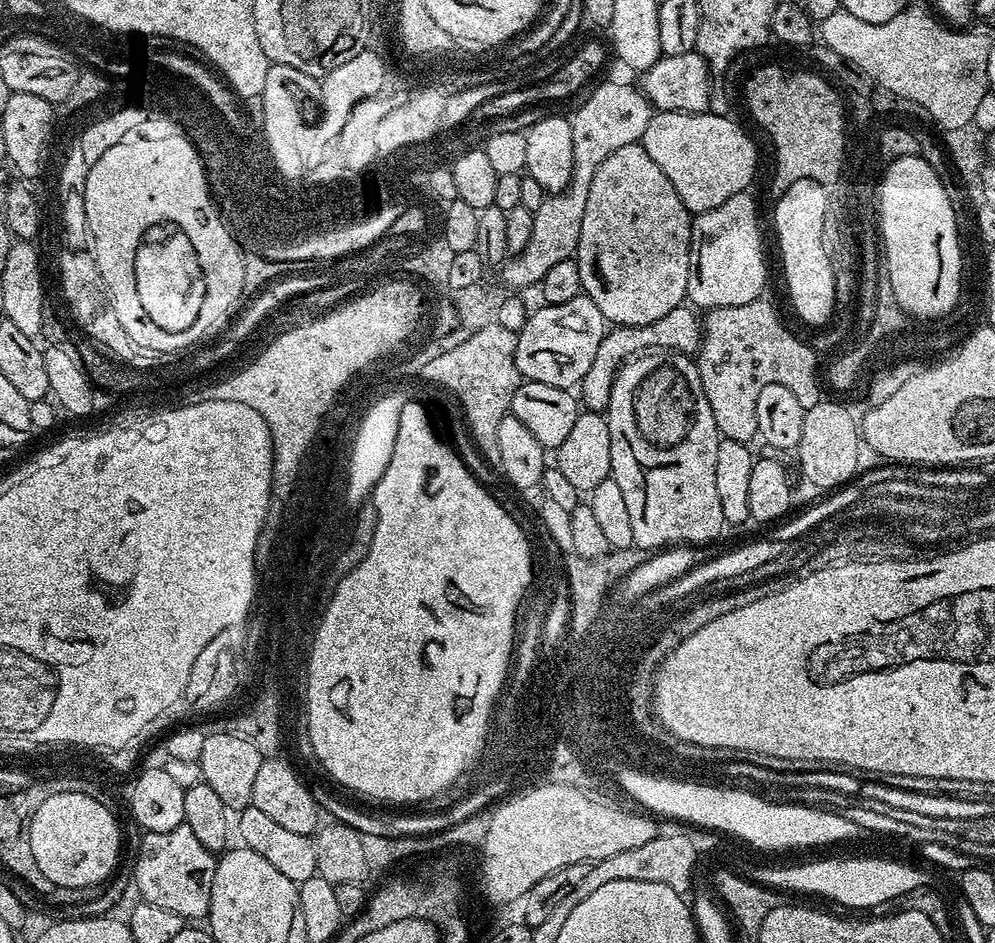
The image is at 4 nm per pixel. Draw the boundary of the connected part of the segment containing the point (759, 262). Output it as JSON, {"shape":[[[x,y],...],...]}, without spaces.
{"shape":[[[751,191],[734,194],[734,198],[726,198],[722,206],[701,212],[692,221],[687,299],[693,300],[691,303],[697,309],[742,306],[761,299],[763,292],[760,291],[768,280],[768,264],[764,261],[760,216],[752,195]]]}

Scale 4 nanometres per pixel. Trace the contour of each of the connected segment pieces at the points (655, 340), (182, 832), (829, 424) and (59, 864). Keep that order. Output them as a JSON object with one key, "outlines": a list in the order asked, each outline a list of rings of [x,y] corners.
{"outlines":[[[[681,306],[670,310],[670,314],[658,318],[658,322],[650,322],[646,326],[609,327],[598,346],[598,354],[594,354],[594,362],[590,362],[590,370],[586,370],[586,374],[580,379],[578,385],[578,396],[583,407],[590,412],[604,412],[610,402],[610,390],[616,371],[626,361],[641,352],[656,349],[675,350],[689,354],[698,352],[702,335],[702,320],[699,315],[695,316],[695,314],[697,315],[691,307]]],[[[186,823],[165,832],[144,832],[141,837],[134,869],[134,888],[140,891],[139,899],[183,916],[185,921],[203,921],[210,906],[210,886],[214,886],[217,853],[202,846]]],[[[828,398],[821,399],[804,414],[798,449],[798,467],[803,472],[803,479],[816,488],[830,488],[828,490],[847,485],[860,464],[860,446],[862,448],[862,432],[857,417],[855,420],[842,405]]],[[[84,793],[55,794],[38,806],[27,826],[34,862],[38,862],[47,883],[56,884],[60,890],[88,888],[91,884],[103,885],[117,871],[120,824],[114,813]]]]}

